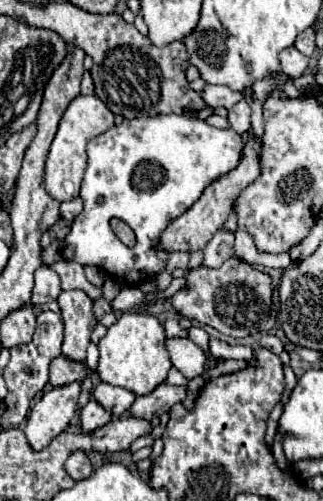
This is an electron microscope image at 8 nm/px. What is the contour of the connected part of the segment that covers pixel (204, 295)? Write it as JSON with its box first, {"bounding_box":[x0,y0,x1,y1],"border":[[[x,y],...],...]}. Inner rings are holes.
{"bounding_box":[173,257,277,337],"border":[[[237,257],[225,261],[219,269],[197,267],[187,273],[187,285],[173,297],[173,307],[179,315],[199,321],[201,325],[215,327],[229,337],[261,337],[277,323],[277,305],[273,303],[271,275],[259,271]],[[217,295],[217,303],[215,303]]]}

